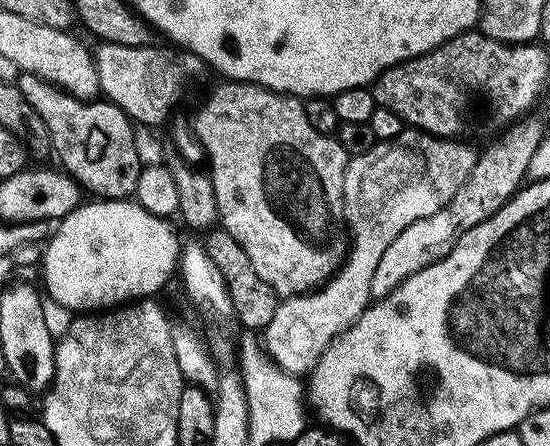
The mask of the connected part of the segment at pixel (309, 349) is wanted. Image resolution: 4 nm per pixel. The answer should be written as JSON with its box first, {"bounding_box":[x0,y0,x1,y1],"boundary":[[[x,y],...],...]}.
{"bounding_box":[263,129,479,377],"boundary":[[[405,129],[394,139],[379,141],[367,153],[350,158],[343,181],[343,223],[347,228],[349,242],[347,258],[333,278],[321,284],[317,290],[307,295],[290,295],[278,302],[275,317],[263,332],[264,350],[282,371],[294,377],[308,376],[321,360],[323,352],[333,344],[333,340],[357,322],[370,302],[371,277],[375,273],[375,265],[379,265],[379,257],[383,257],[383,249],[387,249],[387,245],[391,245],[391,241],[395,241],[395,237],[399,237],[399,233],[403,233],[411,221],[423,221],[431,217],[431,213],[443,209],[443,205],[447,205],[447,201],[451,201],[453,194],[461,188],[463,181],[467,181],[471,169],[477,163],[479,151],[461,142],[465,141],[456,138],[438,139],[423,131]]]}

